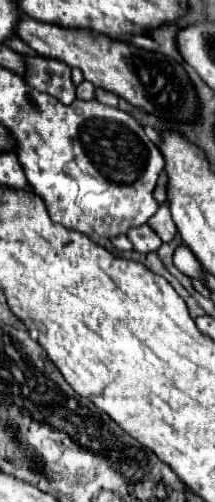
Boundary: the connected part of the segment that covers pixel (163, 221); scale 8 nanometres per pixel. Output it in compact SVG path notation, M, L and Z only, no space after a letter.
M162 203L162 205L160 205L158 213L148 221L148 225L152 225L154 231L158 231L158 237L160 237L164 243L172 241L174 235L176 235L176 225L174 225L174 221L172 221L172 217L170 217L168 203Z

